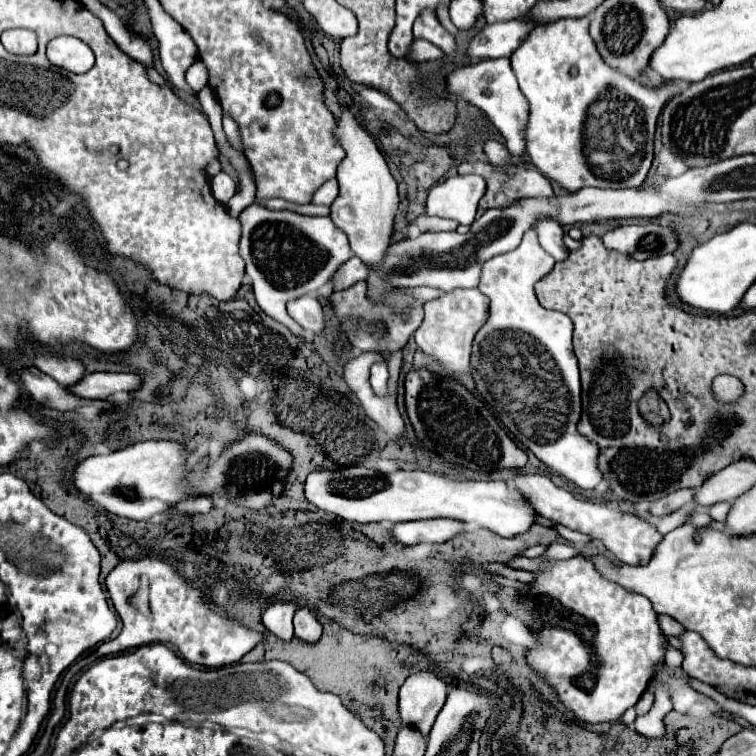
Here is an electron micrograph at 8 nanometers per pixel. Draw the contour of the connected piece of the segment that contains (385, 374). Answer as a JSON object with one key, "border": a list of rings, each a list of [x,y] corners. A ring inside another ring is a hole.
{"border":[[[385,358],[371,366],[369,382],[371,382],[371,388],[375,390],[377,396],[389,396],[389,370],[387,370]]]}

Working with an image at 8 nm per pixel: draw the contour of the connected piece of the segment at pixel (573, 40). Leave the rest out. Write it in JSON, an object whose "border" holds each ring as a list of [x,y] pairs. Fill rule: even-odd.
{"border":[[[585,16],[585,18],[563,18],[563,20],[557,20],[557,22],[541,24],[539,28],[535,28],[529,34],[529,38],[523,42],[523,46],[513,52],[511,66],[513,66],[513,72],[517,74],[519,88],[521,88],[521,92],[525,94],[525,98],[529,102],[529,122],[527,122],[527,128],[525,128],[525,152],[527,152],[529,160],[543,174],[547,174],[549,178],[553,178],[555,182],[559,182],[569,192],[577,192],[577,190],[581,190],[585,186],[595,186],[595,188],[639,188],[643,184],[643,180],[645,180],[645,176],[647,176],[647,172],[651,168],[651,162],[653,162],[653,138],[655,138],[657,118],[659,118],[665,102],[669,98],[681,94],[683,84],[681,86],[677,86],[677,84],[663,84],[663,86],[657,86],[657,88],[643,86],[641,82],[625,78],[617,70],[609,68],[603,62],[601,54],[597,52],[597,46],[593,42],[593,38],[589,36],[589,16]]]}

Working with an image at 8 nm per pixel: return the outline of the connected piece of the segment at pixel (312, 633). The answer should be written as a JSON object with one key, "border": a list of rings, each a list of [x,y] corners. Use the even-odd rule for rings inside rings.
{"border":[[[307,606],[299,608],[295,612],[293,624],[295,624],[295,636],[297,638],[301,638],[305,642],[311,642],[311,644],[321,638],[321,624],[319,624],[315,612],[311,612]]]}

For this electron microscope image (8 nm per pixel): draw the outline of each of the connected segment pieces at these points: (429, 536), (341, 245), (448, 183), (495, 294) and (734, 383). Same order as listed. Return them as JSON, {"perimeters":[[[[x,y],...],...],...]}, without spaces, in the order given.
{"perimeters":[[[[435,518],[435,520],[415,520],[415,522],[399,522],[393,526],[393,540],[401,544],[423,544],[423,542],[447,542],[453,536],[461,534],[465,524],[451,518]]],[[[259,204],[247,206],[239,214],[243,236],[241,236],[241,258],[247,264],[247,274],[253,280],[253,290],[257,304],[265,314],[285,324],[293,334],[305,336],[299,324],[287,314],[287,302],[291,298],[301,298],[305,294],[317,292],[329,278],[345,264],[353,252],[343,230],[339,230],[329,216],[301,216],[295,212],[275,212]]],[[[451,176],[429,190],[425,214],[463,224],[463,218],[475,216],[485,190],[486,183],[481,176]]],[[[527,230],[523,242],[515,250],[495,256],[481,266],[479,290],[491,298],[491,308],[489,320],[477,332],[473,342],[471,370],[477,388],[487,390],[493,396],[501,422],[525,448],[529,448],[541,462],[545,462],[551,470],[559,472],[579,488],[593,490],[603,478],[601,470],[597,470],[599,446],[595,442],[589,442],[577,430],[577,422],[581,418],[581,382],[577,358],[571,346],[573,322],[561,312],[545,310],[533,292],[535,282],[541,280],[553,268],[553,264],[555,260],[541,248],[537,232]]],[[[717,376],[713,380],[713,392],[715,396],[721,400],[721,402],[733,402],[741,396],[743,392],[743,386],[737,378],[733,376]]]]}

